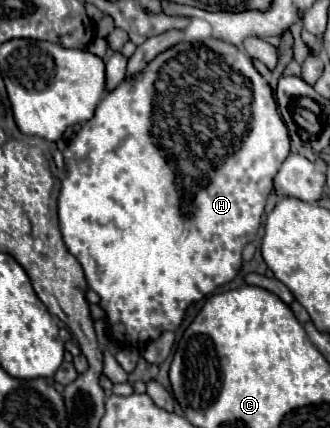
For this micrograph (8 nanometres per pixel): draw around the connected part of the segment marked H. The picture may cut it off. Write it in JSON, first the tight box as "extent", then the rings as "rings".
{"extent":[58,40,290,346],"rings":[[[184,40],[158,54],[152,62],[148,62],[148,66],[142,72],[122,80],[114,90],[106,92],[94,116],[86,124],[82,124],[72,144],[64,150],[66,176],[62,180],[62,190],[58,198],[58,218],[66,248],[82,264],[88,286],[100,294],[100,306],[106,310],[106,320],[110,328],[108,332],[112,342],[116,342],[118,346],[134,346],[136,342],[154,340],[166,330],[176,330],[190,304],[206,298],[240,272],[242,248],[256,238],[266,198],[270,196],[272,190],[272,178],[282,166],[282,162],[288,158],[288,154],[290,154],[288,130],[278,114],[278,106],[270,84],[254,68],[252,60],[232,44],[228,44],[226,58],[226,54],[222,56],[212,48],[206,50],[204,42]]]}

